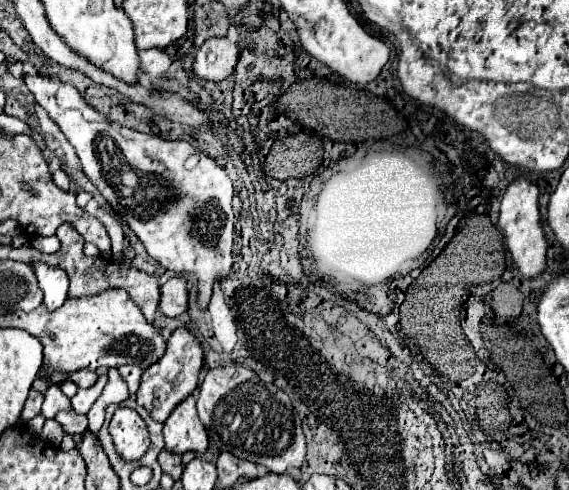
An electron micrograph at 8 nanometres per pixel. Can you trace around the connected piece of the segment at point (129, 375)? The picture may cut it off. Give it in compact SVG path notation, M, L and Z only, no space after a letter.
M122 365L122 367L118 367L118 371L120 371L122 379L126 381L128 391L130 391L130 393L136 393L136 391L138 391L138 385L140 385L142 369L138 369L138 367L134 367L134 365Z

